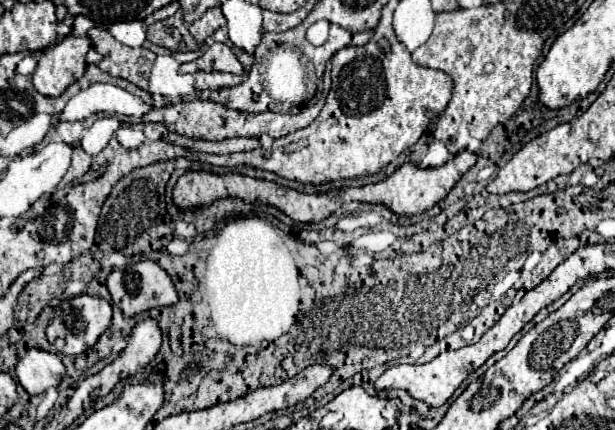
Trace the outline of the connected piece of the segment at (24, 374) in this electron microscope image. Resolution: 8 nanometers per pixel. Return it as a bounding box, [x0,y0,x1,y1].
[16,348,64,394]

